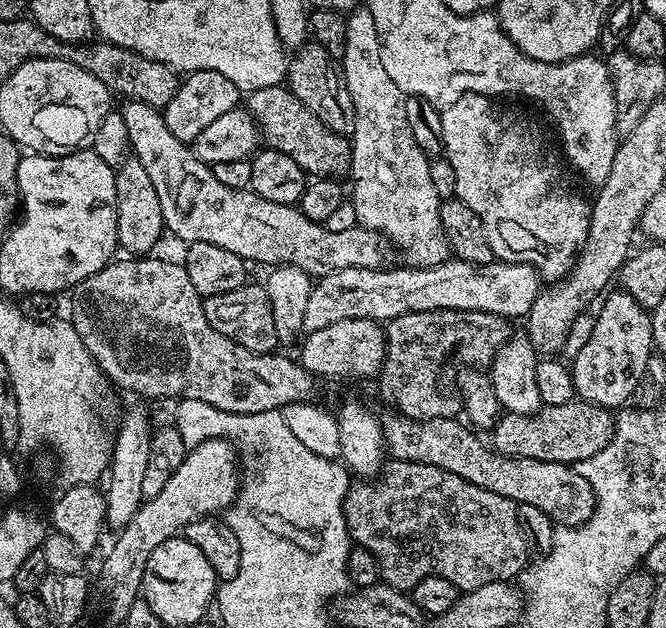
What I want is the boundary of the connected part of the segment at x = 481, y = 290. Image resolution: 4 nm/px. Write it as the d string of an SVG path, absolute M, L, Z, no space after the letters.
M449 258L434 268L399 267L351 268L319 277L310 290L310 302L306 302L304 332L322 330L322 326L334 326L334 322L387 322L402 314L438 310L485 312L505 318L524 318L542 291L540 276L525 264L493 262L475 265L474 262Z

